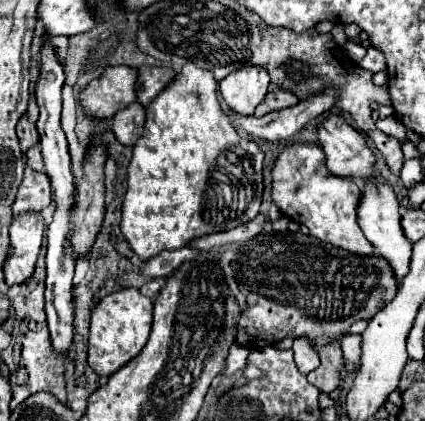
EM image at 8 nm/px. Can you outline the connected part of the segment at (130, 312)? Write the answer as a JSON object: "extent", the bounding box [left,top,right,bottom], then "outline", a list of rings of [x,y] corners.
{"extent":[87,288,153,376],"outline":[[[123,288],[105,296],[91,308],[87,362],[99,376],[111,376],[141,352],[151,332],[153,300],[143,296],[137,288]]]}

